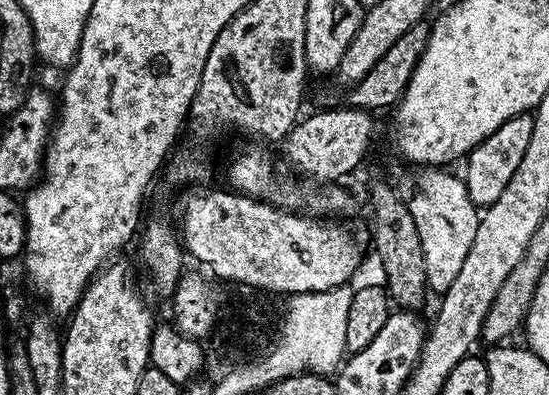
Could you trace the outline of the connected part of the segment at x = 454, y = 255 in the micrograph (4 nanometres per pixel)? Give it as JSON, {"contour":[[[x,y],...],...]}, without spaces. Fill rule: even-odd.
{"contour":[[[418,169],[407,185],[406,204],[416,221],[416,233],[420,233],[420,245],[426,258],[426,281],[431,292],[441,293],[456,281],[464,257],[476,237],[479,208],[468,197],[466,184],[461,178],[449,175],[446,169]]]}

